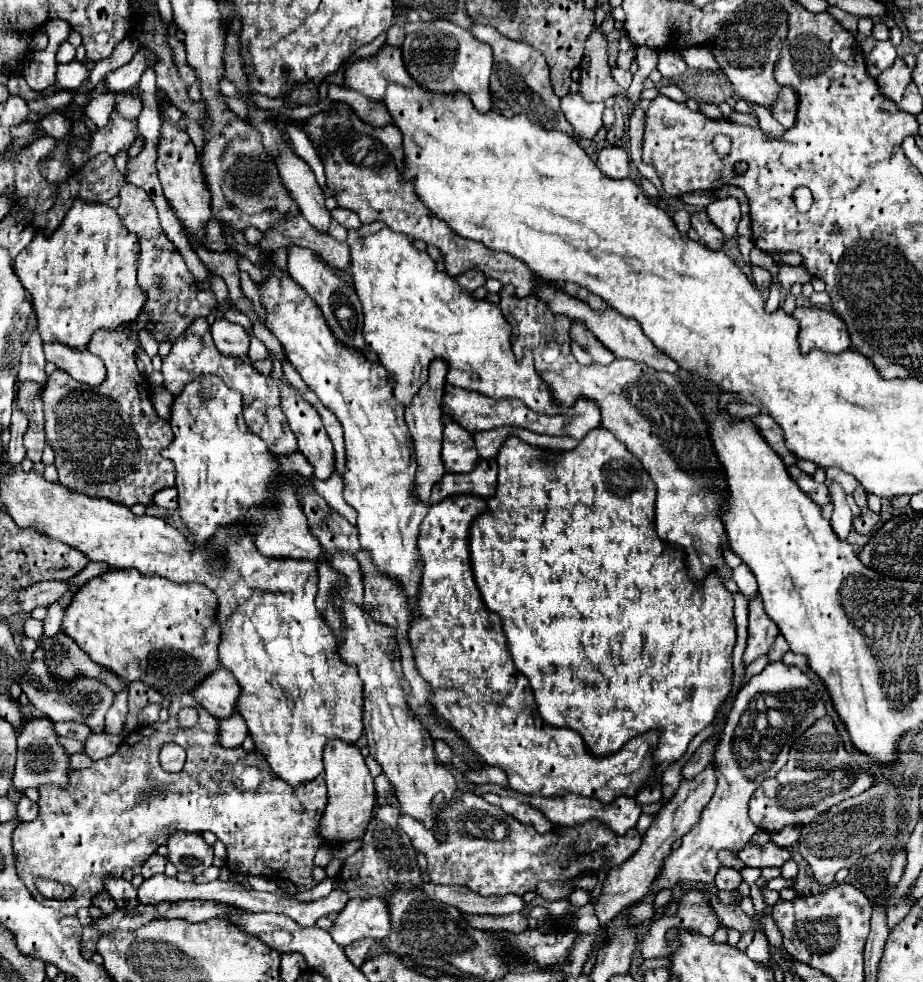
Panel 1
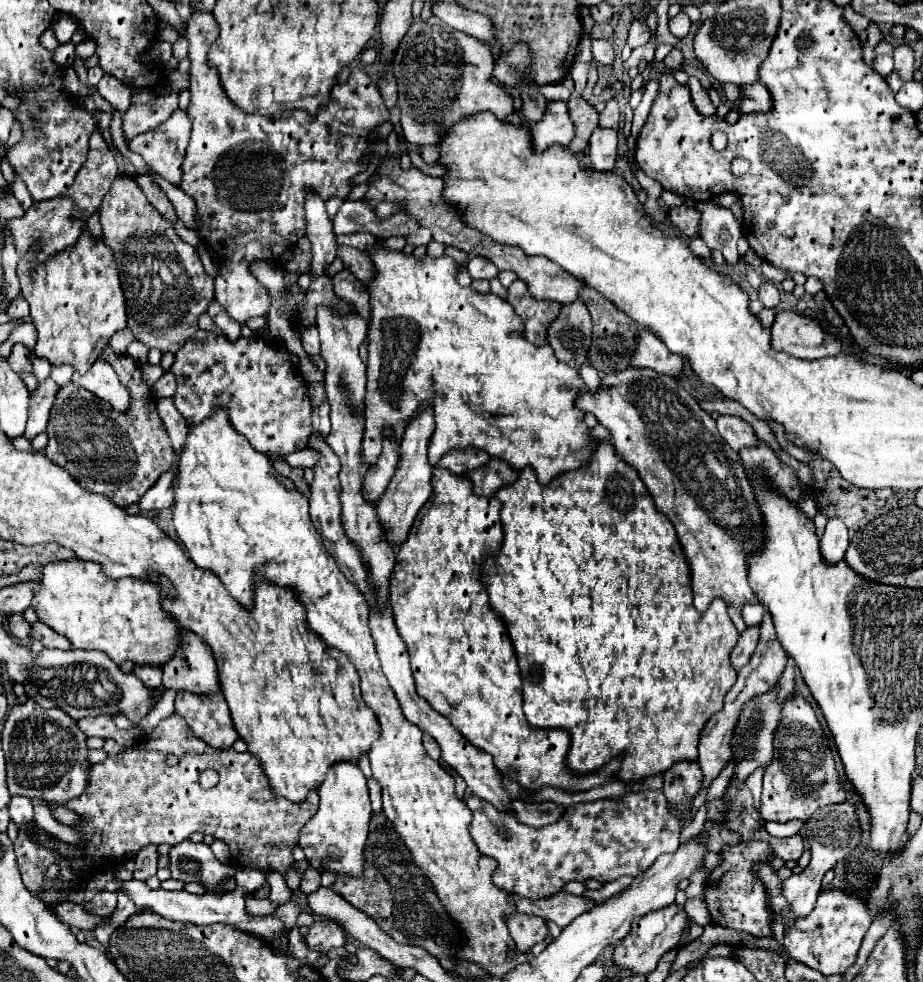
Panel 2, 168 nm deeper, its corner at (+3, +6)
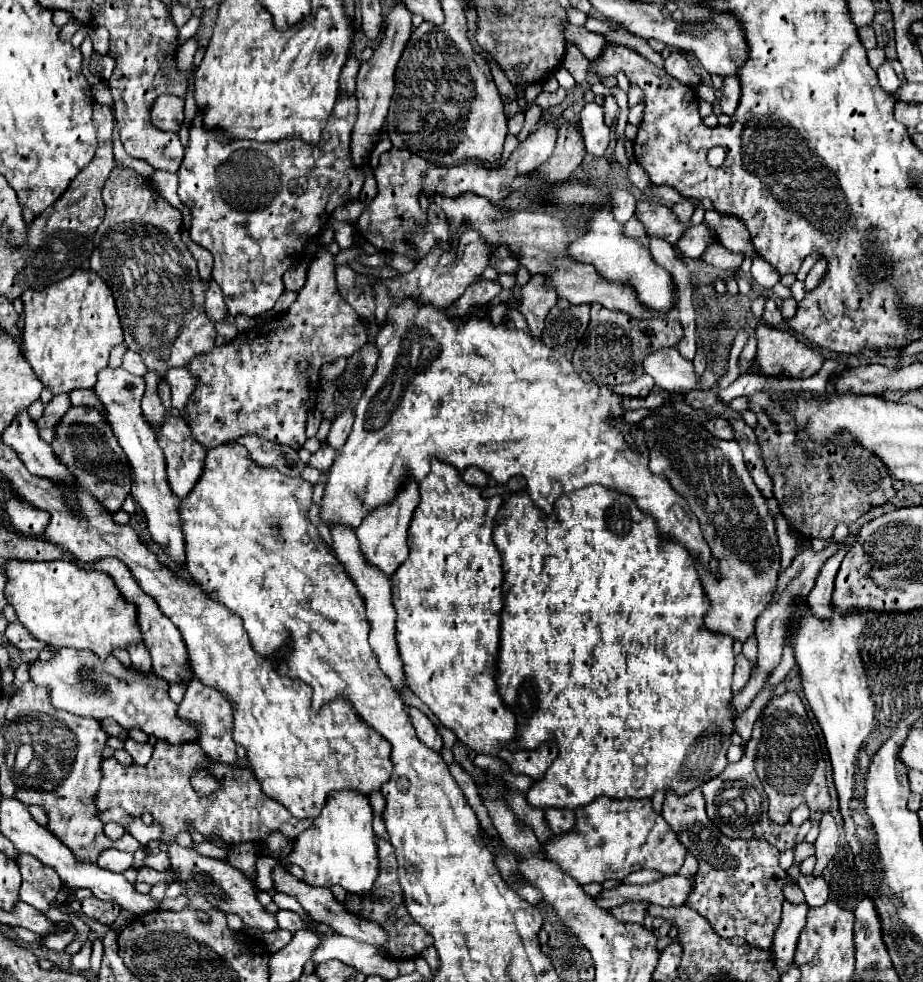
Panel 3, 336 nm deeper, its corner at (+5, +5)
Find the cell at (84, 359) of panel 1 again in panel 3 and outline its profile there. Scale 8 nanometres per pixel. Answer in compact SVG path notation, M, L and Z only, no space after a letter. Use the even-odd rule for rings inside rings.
M104 367L98 373L94 393L98 395L98 399L102 399L102 407L106 407L106 419L108 419L120 447L124 449L124 453L132 465L132 471L134 471L132 497L144 509L152 539L158 545L162 545L172 559L176 559L178 563L184 563L184 537L182 537L180 517L178 517L180 499L170 491L162 449L156 443L154 429L144 419L142 409L140 409L140 399L144 395L144 379L128 373L122 367L118 367L118 369Z

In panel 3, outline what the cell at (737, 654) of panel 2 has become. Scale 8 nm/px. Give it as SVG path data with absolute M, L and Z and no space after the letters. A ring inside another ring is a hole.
M738 655L736 657L736 667L734 667L734 681L732 681L732 691L734 693L740 691L746 685L746 681L750 677L750 671L752 671L752 663L744 655Z

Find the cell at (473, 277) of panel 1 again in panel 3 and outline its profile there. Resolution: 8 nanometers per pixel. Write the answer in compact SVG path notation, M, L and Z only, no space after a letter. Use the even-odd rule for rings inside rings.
M498 249L494 251L494 255L490 255L490 267L496 269L498 273L514 273L518 269L518 261L514 259L514 255L510 255L510 251Z

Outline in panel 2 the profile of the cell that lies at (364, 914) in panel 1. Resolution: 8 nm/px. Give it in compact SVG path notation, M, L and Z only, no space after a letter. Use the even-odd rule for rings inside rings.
M316 920L310 928L308 934L304 936L304 942L310 950L314 952L332 952L340 946L344 946L344 930L340 930L340 926L336 926L336 922L324 922L324 920Z

